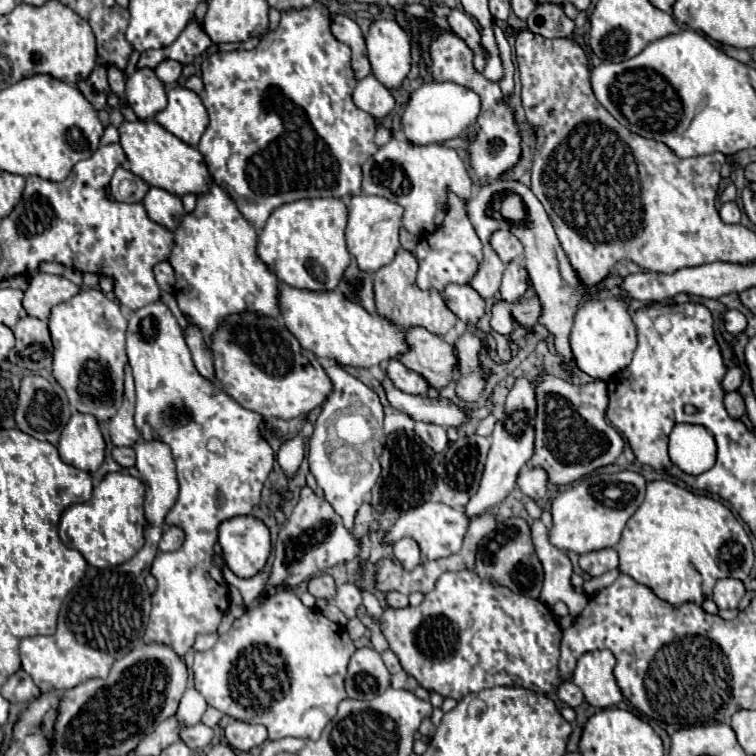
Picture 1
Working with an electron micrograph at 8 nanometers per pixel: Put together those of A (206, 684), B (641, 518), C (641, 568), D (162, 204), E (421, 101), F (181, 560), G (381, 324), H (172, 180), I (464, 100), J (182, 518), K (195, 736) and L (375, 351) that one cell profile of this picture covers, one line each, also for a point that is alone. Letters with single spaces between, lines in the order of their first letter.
A
B C
D
E I
F J
G L
H
K

